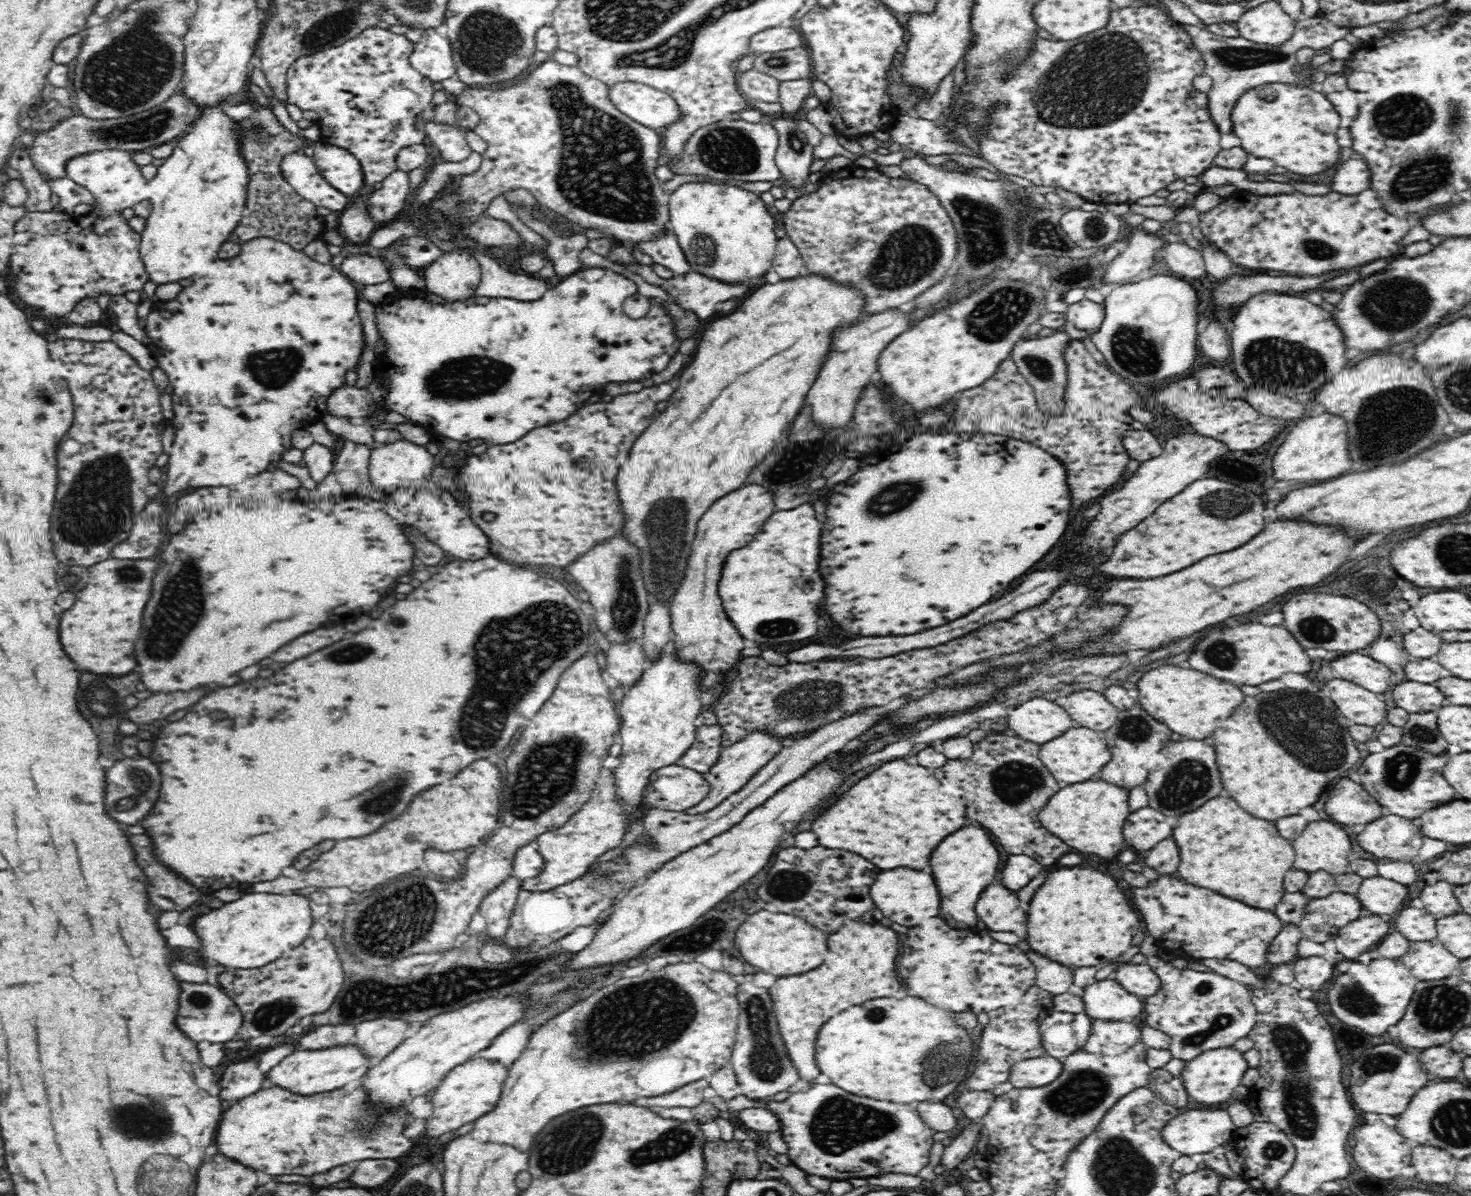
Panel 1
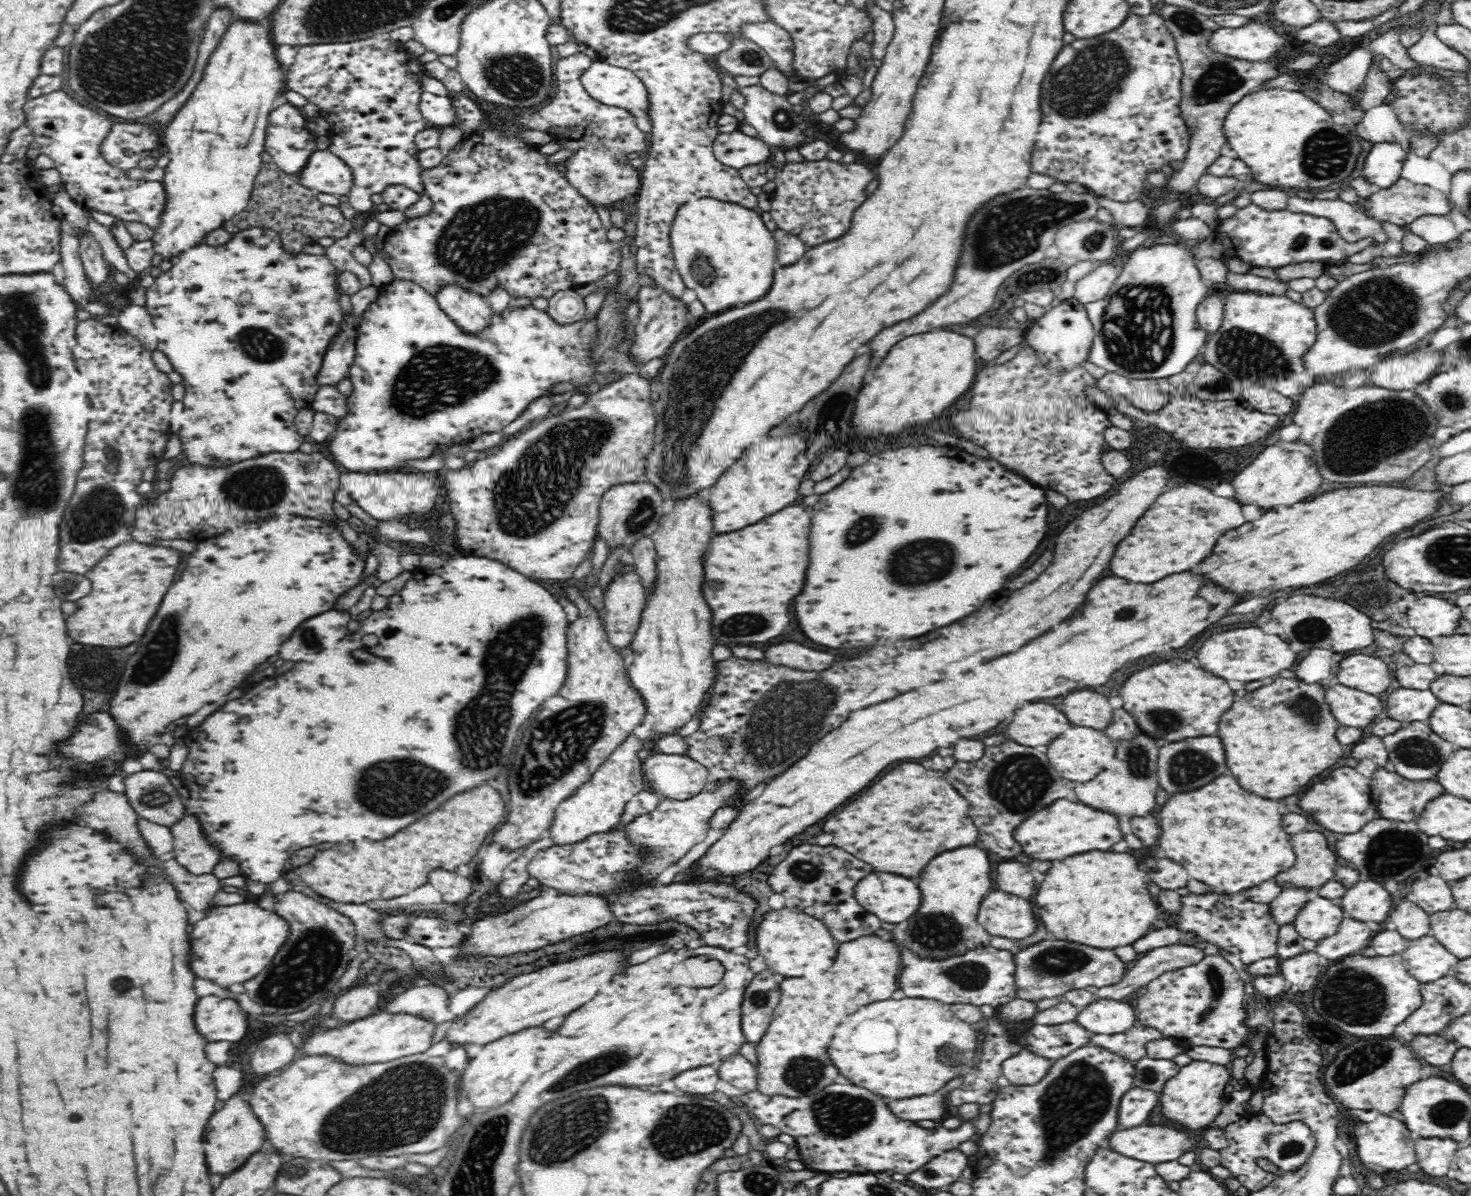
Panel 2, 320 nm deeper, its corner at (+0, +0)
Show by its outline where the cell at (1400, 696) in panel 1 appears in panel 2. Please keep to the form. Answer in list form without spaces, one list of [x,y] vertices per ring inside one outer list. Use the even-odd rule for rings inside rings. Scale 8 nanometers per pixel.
[[[1398,688],[1387,696],[1387,716],[1407,724],[1412,721],[1428,721],[1434,709],[1443,702],[1428,690]]]

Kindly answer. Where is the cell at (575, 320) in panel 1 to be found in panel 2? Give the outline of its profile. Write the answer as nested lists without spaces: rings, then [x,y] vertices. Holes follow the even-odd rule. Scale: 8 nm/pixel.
[[[409,280],[393,281],[391,284],[379,288],[378,297],[371,302],[366,310],[361,314],[357,326],[357,337],[355,340],[354,360],[350,362],[348,368],[349,378],[352,382],[352,393],[346,397],[346,412],[337,419],[334,437],[327,441],[327,454],[331,456],[334,462],[338,462],[346,468],[348,473],[375,473],[375,472],[392,472],[392,471],[411,471],[409,460],[422,460],[430,458],[438,448],[442,446],[462,445],[470,443],[473,438],[478,438],[481,434],[488,432],[498,432],[510,422],[514,422],[526,406],[549,394],[550,388],[558,382],[571,382],[574,387],[576,384],[590,384],[592,374],[594,374],[594,361],[588,357],[590,354],[590,344],[594,336],[595,320],[586,322],[584,318],[578,319],[576,324],[566,324],[561,326],[557,324],[547,313],[547,311],[536,310],[534,305],[519,307],[515,310],[505,310],[502,316],[492,318],[490,328],[486,328],[479,335],[468,335],[468,333],[459,329],[459,327],[447,316],[440,308],[437,298],[431,296],[424,288],[417,286]]]

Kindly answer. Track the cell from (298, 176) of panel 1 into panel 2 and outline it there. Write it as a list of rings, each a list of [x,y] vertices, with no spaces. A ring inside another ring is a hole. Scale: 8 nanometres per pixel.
[[[289,102],[279,105],[269,114],[265,150],[271,154],[273,161],[284,173],[295,177],[306,166],[306,160],[316,150],[316,135],[306,128],[307,121],[308,118],[302,113],[302,109]]]

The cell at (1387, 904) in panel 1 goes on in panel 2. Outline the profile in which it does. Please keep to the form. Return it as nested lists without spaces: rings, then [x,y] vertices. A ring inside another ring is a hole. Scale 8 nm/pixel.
[[[1359,881],[1338,901],[1342,910],[1360,922],[1384,922],[1392,910],[1392,898],[1383,885],[1373,881]]]

